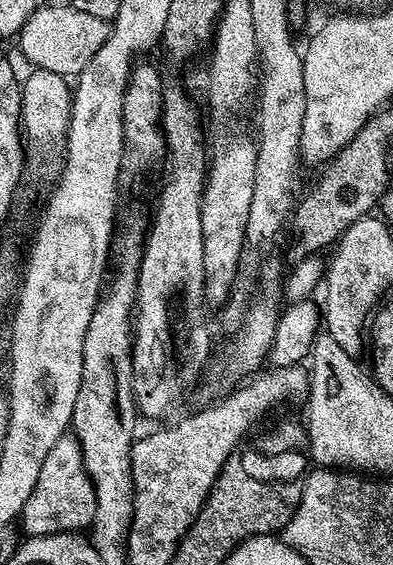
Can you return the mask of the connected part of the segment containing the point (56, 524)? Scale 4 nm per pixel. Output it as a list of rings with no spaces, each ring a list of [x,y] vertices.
[[[66,436],[47,452],[47,460],[43,460],[43,469],[39,472],[39,484],[35,484],[35,492],[31,492],[21,510],[19,526],[34,538],[42,538],[44,534],[85,532],[93,525],[96,503],[93,481],[83,464],[81,445],[76,437]]]

